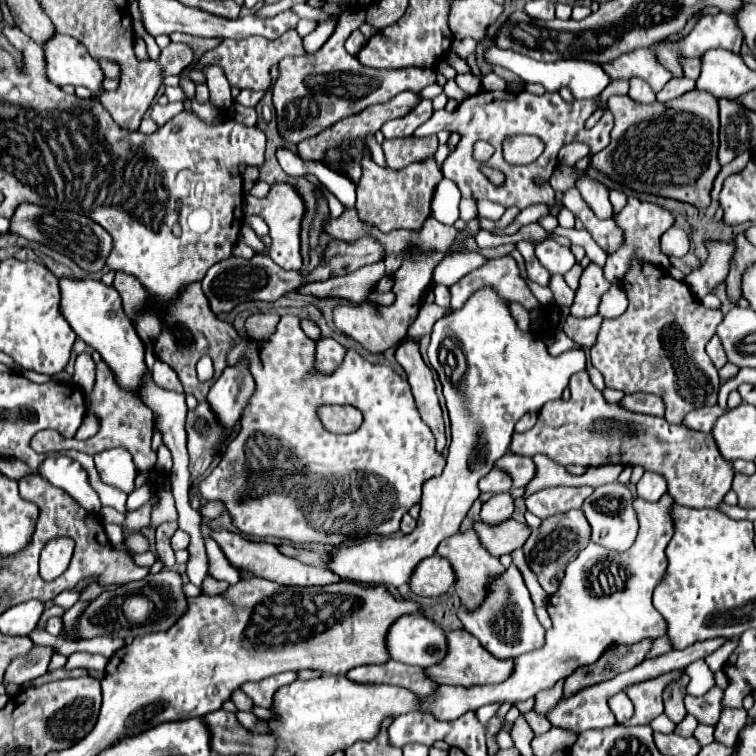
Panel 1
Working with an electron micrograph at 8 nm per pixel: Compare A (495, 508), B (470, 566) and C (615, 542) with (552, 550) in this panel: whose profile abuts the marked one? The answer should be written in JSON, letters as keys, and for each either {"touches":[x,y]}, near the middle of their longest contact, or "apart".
{"A":"apart","B":"apart","C":{"touches":[587,522]}}

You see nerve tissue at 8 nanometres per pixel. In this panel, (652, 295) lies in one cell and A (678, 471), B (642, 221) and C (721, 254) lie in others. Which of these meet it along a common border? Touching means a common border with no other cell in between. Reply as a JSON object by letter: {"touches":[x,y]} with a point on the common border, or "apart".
{"A":{"touches":[669,421]},"B":{"touches":[645,262]},"C":{"touches":[691,291]}}

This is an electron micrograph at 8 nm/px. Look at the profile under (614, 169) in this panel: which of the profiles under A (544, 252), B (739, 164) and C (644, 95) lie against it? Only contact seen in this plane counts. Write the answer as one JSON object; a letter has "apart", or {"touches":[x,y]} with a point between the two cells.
{"A":"apart","B":{"touches":[712,184]},"C":{"touches":[639,102]}}

